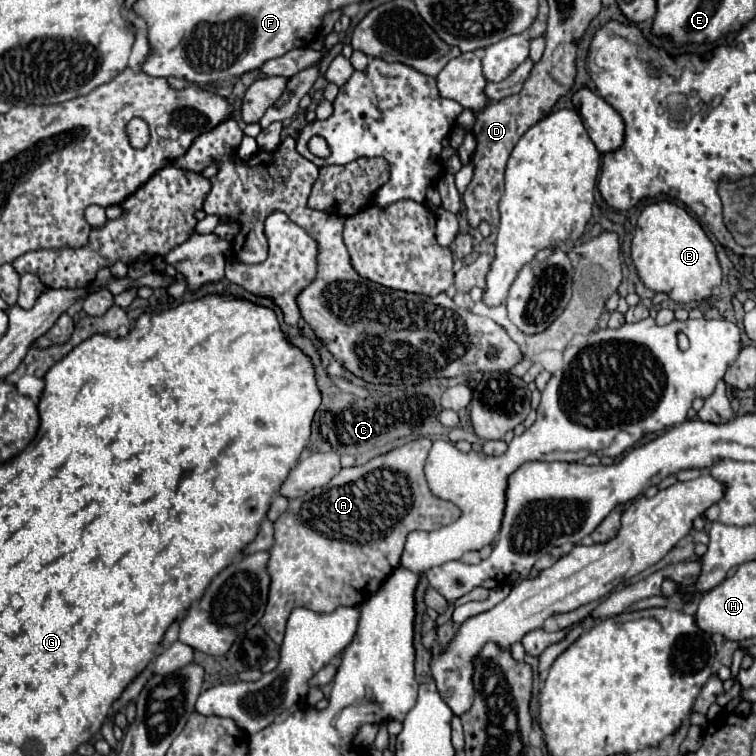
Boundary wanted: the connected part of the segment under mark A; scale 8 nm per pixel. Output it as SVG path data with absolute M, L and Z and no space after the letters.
M416 439L390 453L378 455L364 465L342 469L328 485L308 491L306 495L292 499L286 513L276 523L276 543L270 549L268 571L272 577L266 615L262 617L262 629L272 637L276 645L282 645L286 619L294 607L306 607L314 613L330 613L338 607L358 607L372 597L384 581L400 567L400 555L408 533L434 531L450 525L460 517L460 509L454 503L438 499L424 477L424 461L432 447L430 439Z

